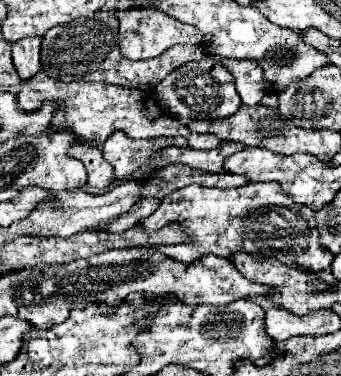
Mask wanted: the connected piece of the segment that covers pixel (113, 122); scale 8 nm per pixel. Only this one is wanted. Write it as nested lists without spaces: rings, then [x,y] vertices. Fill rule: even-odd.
[[[44,71],[36,73],[36,77],[28,79],[22,89],[16,93],[18,107],[22,111],[36,111],[44,101],[54,101],[58,105],[52,129],[68,129],[74,137],[86,145],[102,145],[114,131],[124,131],[130,139],[150,139],[150,137],[176,137],[182,123],[176,117],[160,113],[160,107],[154,99],[144,101],[144,91],[140,89],[124,89],[108,83],[62,83],[52,81]]]

